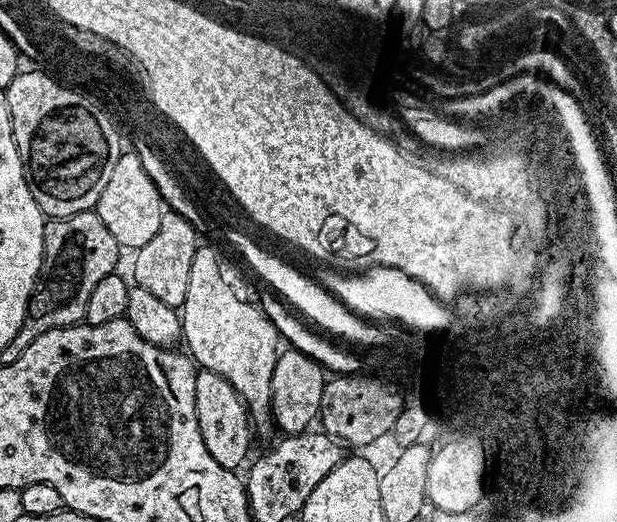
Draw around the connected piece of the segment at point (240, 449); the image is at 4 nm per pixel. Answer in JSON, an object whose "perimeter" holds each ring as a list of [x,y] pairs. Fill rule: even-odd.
{"perimeter":[[[198,370],[196,376],[196,420],[200,424],[200,436],[204,436],[204,448],[212,455],[212,460],[232,471],[250,454],[250,430],[252,419],[249,409],[224,376],[211,370]]]}

